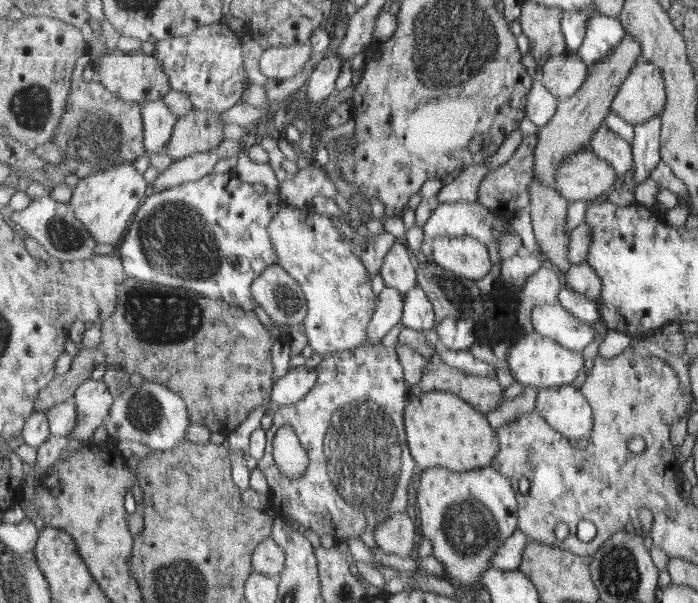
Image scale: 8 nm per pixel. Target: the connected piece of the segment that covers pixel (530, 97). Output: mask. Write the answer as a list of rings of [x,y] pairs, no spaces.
[[[537,64],[532,82],[533,86],[527,94],[526,117],[541,128],[555,116],[561,100],[547,90],[542,82],[541,67]]]

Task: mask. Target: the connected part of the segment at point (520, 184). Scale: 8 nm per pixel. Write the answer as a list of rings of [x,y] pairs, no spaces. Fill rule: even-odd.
[[[538,135],[524,137],[511,158],[497,169],[491,169],[479,187],[479,202],[495,210],[503,202],[513,202],[517,194],[521,204],[515,208],[530,206],[529,185],[534,179],[535,151]]]

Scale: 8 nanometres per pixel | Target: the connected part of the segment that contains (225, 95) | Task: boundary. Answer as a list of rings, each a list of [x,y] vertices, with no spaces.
[[[225,22],[199,27],[186,37],[169,37],[155,44],[153,56],[163,64],[173,90],[185,91],[197,110],[225,112],[242,101],[249,85],[243,60],[243,40]]]

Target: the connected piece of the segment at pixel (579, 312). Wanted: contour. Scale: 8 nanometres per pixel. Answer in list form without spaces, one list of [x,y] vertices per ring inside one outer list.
[[[557,265],[552,266],[552,270],[555,270],[559,275],[561,286],[561,293],[559,294],[560,303],[567,312],[570,312],[573,317],[583,321],[587,325],[593,325],[598,321],[602,321],[600,313],[600,304],[597,300],[591,300],[585,295],[573,291],[569,285],[567,285],[567,273],[559,271]]]

